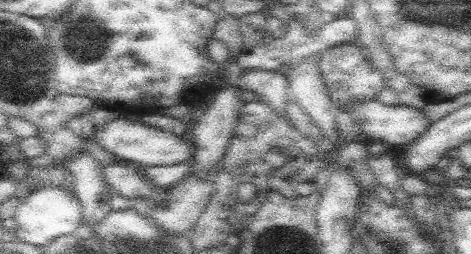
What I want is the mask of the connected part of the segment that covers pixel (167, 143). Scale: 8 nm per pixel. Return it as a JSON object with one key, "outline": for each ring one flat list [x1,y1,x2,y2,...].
{"outline":[[120,116,100,128,94,128,96,135,94,141,104,150,140,166,178,165,178,163,191,161,194,156,194,142,172,132,162,131,158,127,144,124,142,121,126,120]]}

